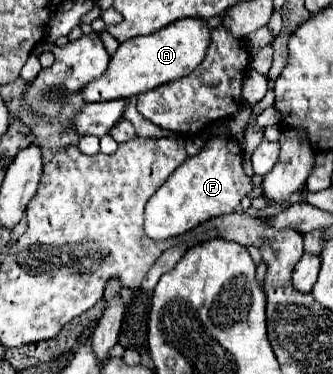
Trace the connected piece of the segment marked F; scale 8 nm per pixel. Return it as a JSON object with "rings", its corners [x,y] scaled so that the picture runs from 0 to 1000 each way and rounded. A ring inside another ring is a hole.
{"rings":[[[637,369],[619,380],[607,406],[559,422],[553,439],[541,439],[444,535],[432,567],[432,620],[468,647],[565,626],[649,578],[709,567],[721,535],[757,513],[757,503],[757,476],[727,455],[727,396],[715,380]]]}

